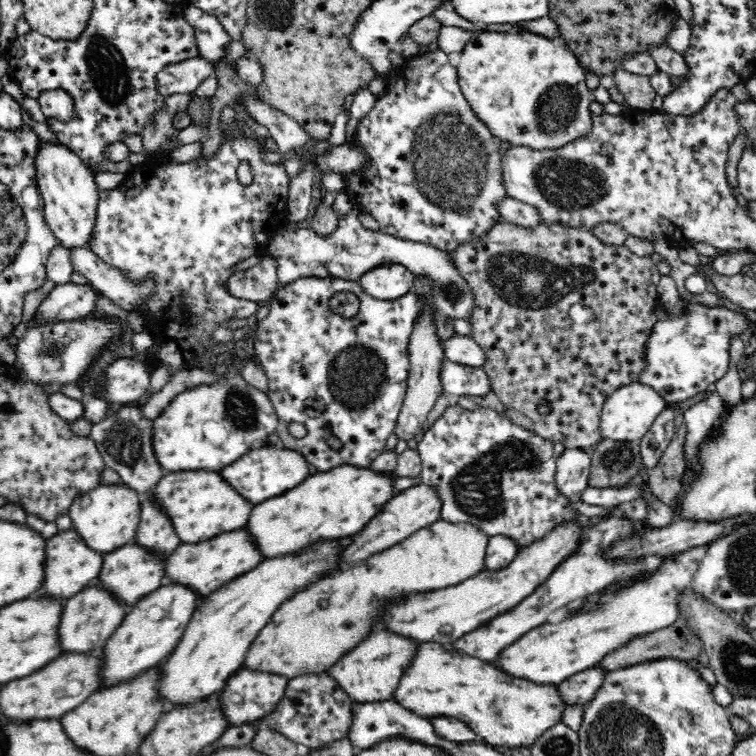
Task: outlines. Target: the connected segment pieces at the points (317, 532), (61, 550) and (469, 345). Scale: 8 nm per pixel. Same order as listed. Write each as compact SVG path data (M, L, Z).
M342 464L326 472L314 470L290 492L254 506L248 520L248 532L264 558L302 552L302 548L320 540L353 537L396 495L395 480L396 476L389 472L374 472L372 468L358 468L353 464Z
M70 528L60 531L56 536L45 542L46 544L46 578L44 578L44 592L52 598L70 598L78 594L82 588L90 586L90 582L100 574L103 554L92 550L80 535Z
M470 335L450 336L441 343L446 359L464 366L481 367L484 364L484 350Z

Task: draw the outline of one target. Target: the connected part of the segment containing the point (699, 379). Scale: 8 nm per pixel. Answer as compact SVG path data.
M687 302L682 314L660 318L654 324L645 346L646 364L639 374L639 382L652 387L667 403L678 403L706 392L712 382L727 373L730 340L745 332L748 323L745 314L727 307Z

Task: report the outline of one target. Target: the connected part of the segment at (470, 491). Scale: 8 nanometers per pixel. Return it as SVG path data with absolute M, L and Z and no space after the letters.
M454 402L432 427L425 428L422 440L415 441L415 445L421 456L421 484L428 484L439 492L442 501L440 519L450 524L467 522L490 537L507 535L524 548L562 524L577 522L586 526L590 523L590 518L568 507L570 498L558 489L554 479L559 457L555 444L535 431L514 424L506 415L488 406L470 411Z

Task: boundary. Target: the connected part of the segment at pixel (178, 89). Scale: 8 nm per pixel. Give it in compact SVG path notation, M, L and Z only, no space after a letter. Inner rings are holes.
M202 56L167 64L156 76L160 95L168 98L176 93L192 94L208 76L214 76L214 67Z

